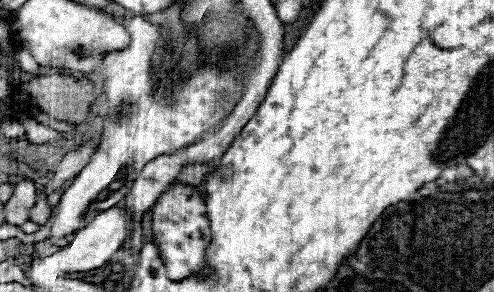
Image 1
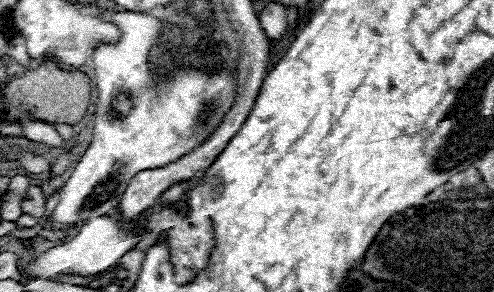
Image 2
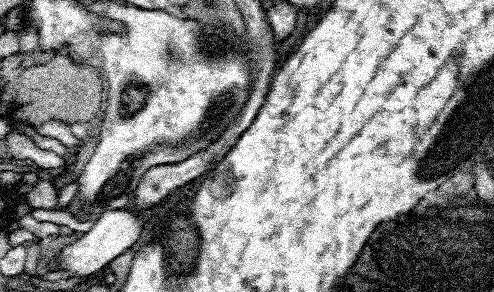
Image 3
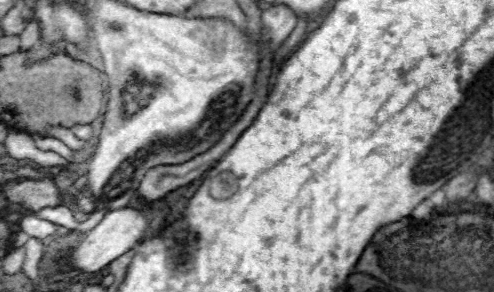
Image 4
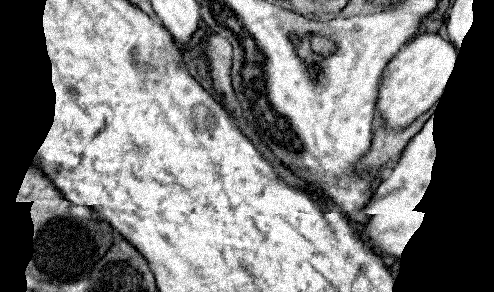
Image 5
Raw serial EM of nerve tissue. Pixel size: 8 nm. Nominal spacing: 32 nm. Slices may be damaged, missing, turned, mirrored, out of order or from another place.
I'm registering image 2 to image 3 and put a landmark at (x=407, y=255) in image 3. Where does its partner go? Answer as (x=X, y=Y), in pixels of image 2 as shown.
(x=417, y=251)

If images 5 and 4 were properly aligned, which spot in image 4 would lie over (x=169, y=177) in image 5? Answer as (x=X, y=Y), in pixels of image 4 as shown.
(x=289, y=209)

